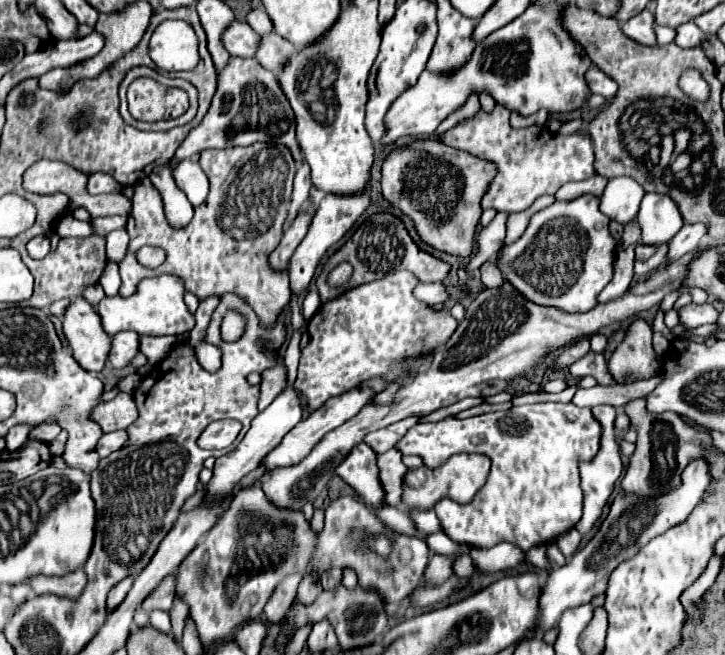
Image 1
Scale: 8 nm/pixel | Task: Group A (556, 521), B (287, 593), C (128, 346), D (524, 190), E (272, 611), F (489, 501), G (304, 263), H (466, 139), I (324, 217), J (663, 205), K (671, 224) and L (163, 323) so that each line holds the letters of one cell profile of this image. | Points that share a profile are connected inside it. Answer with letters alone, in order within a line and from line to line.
A F
B E
C
D H
G I
J K
L

